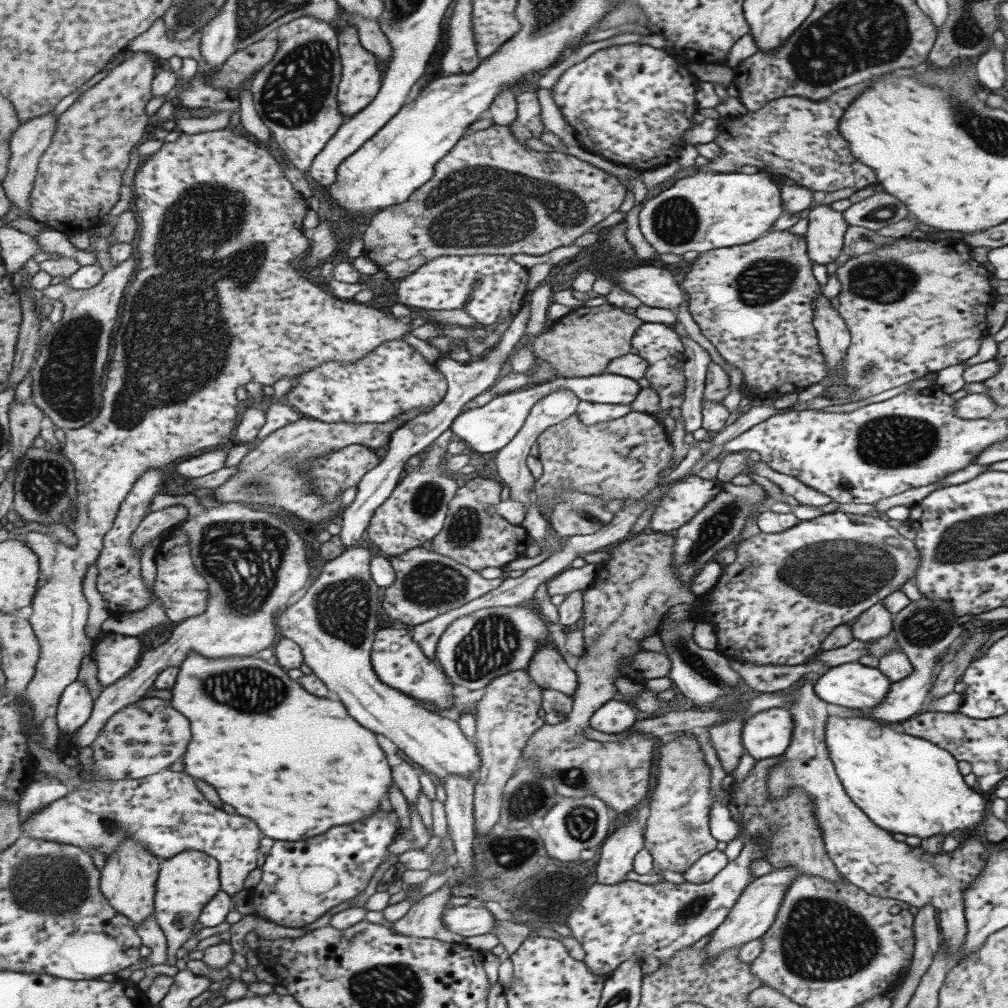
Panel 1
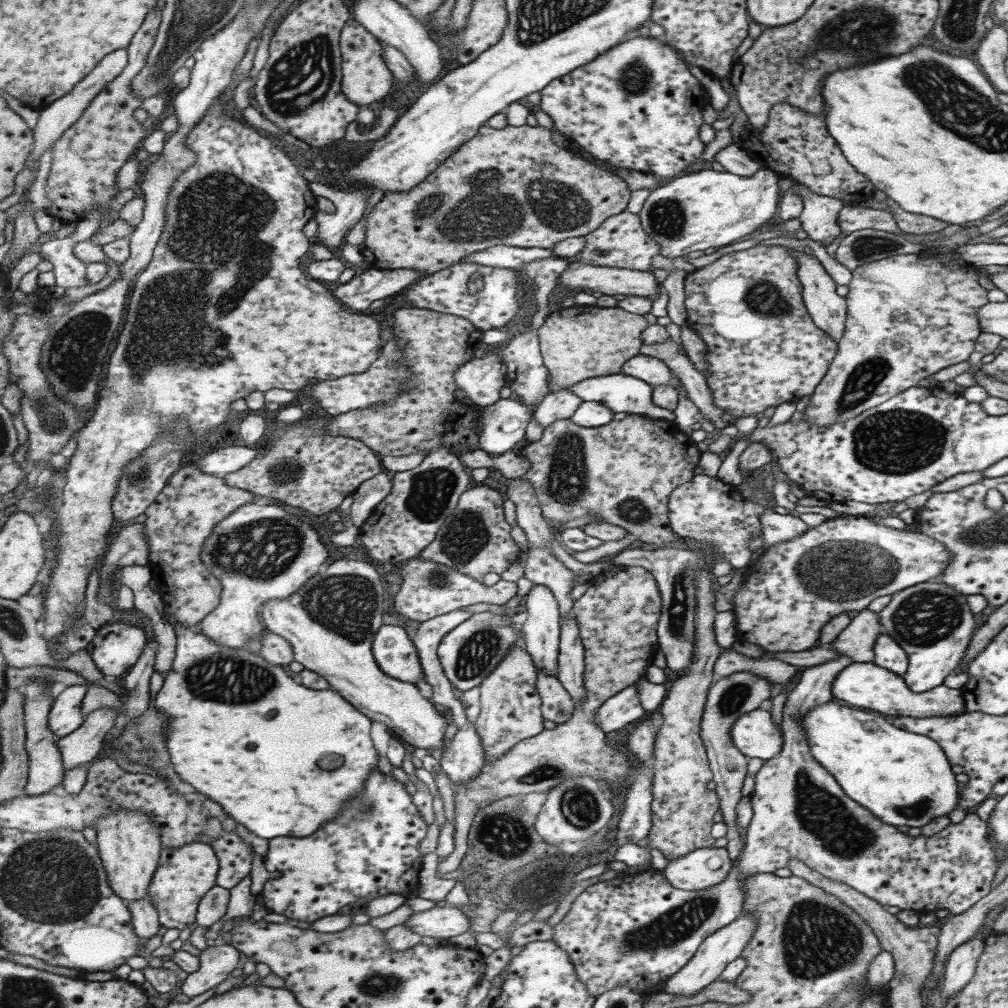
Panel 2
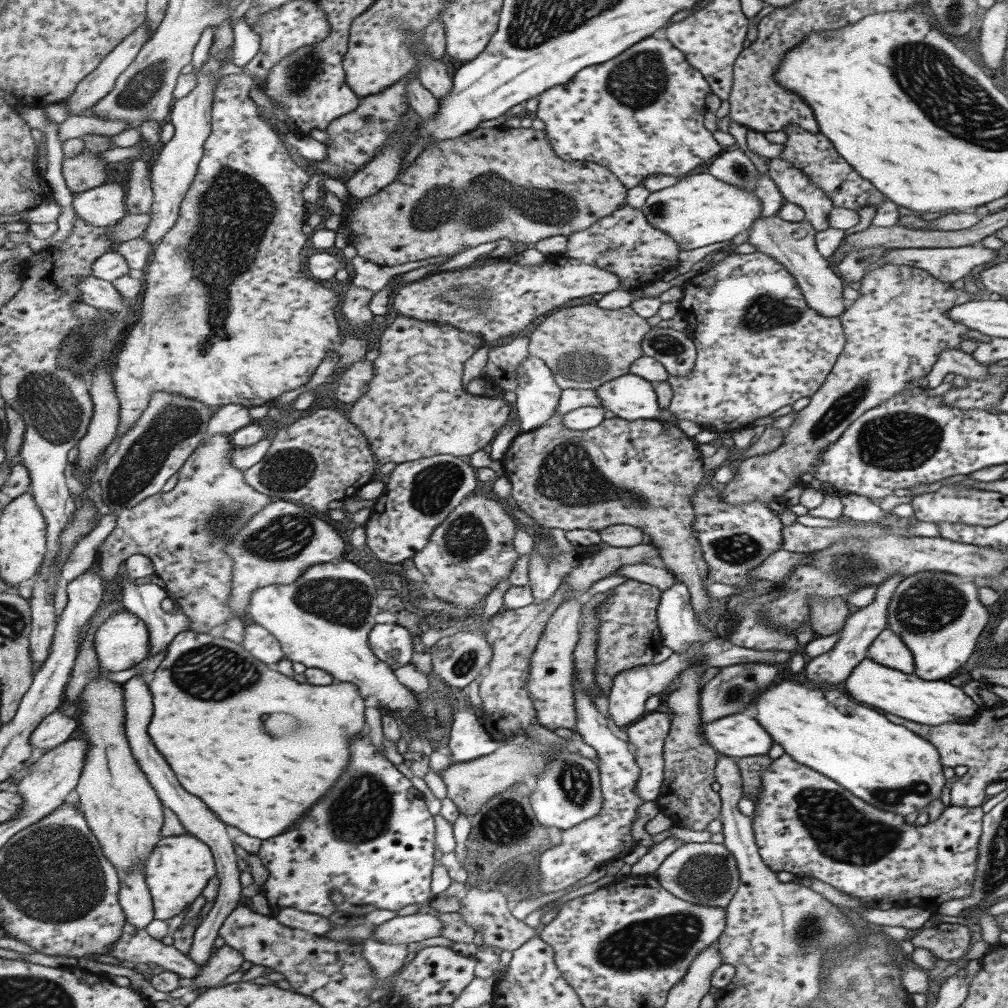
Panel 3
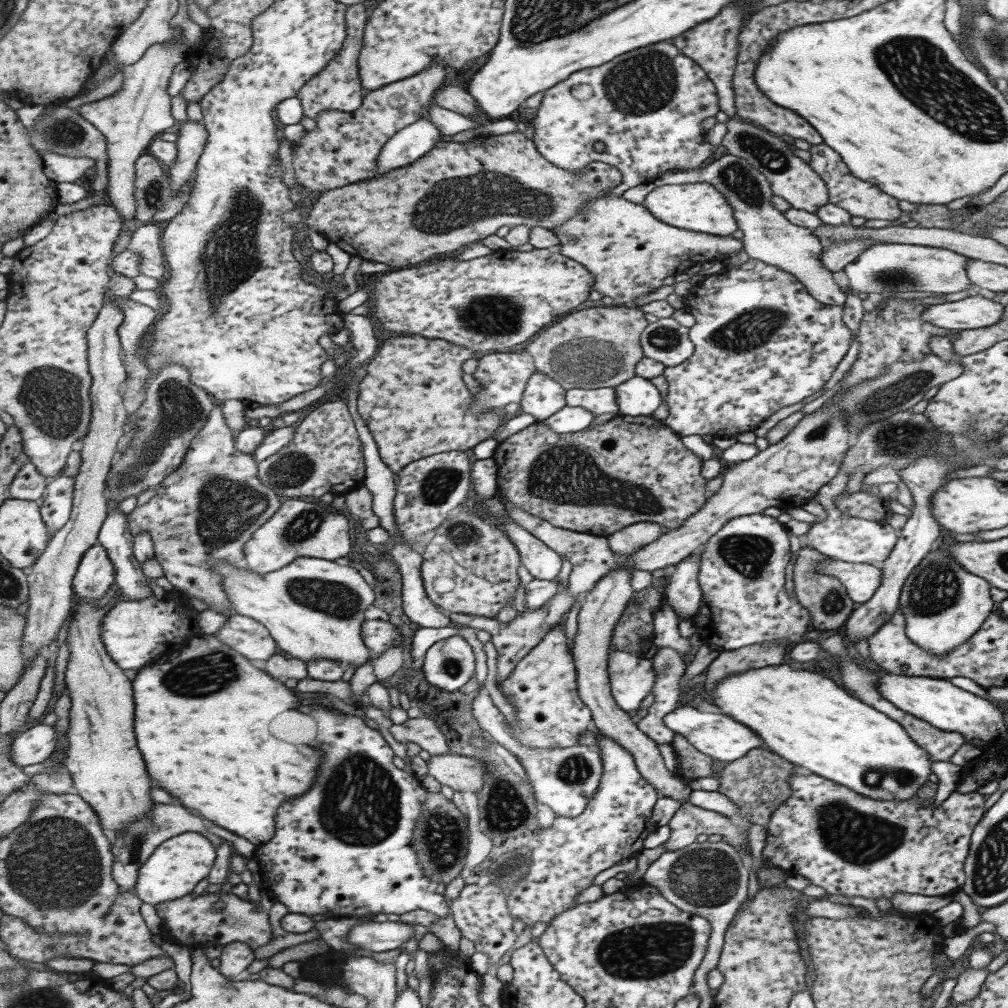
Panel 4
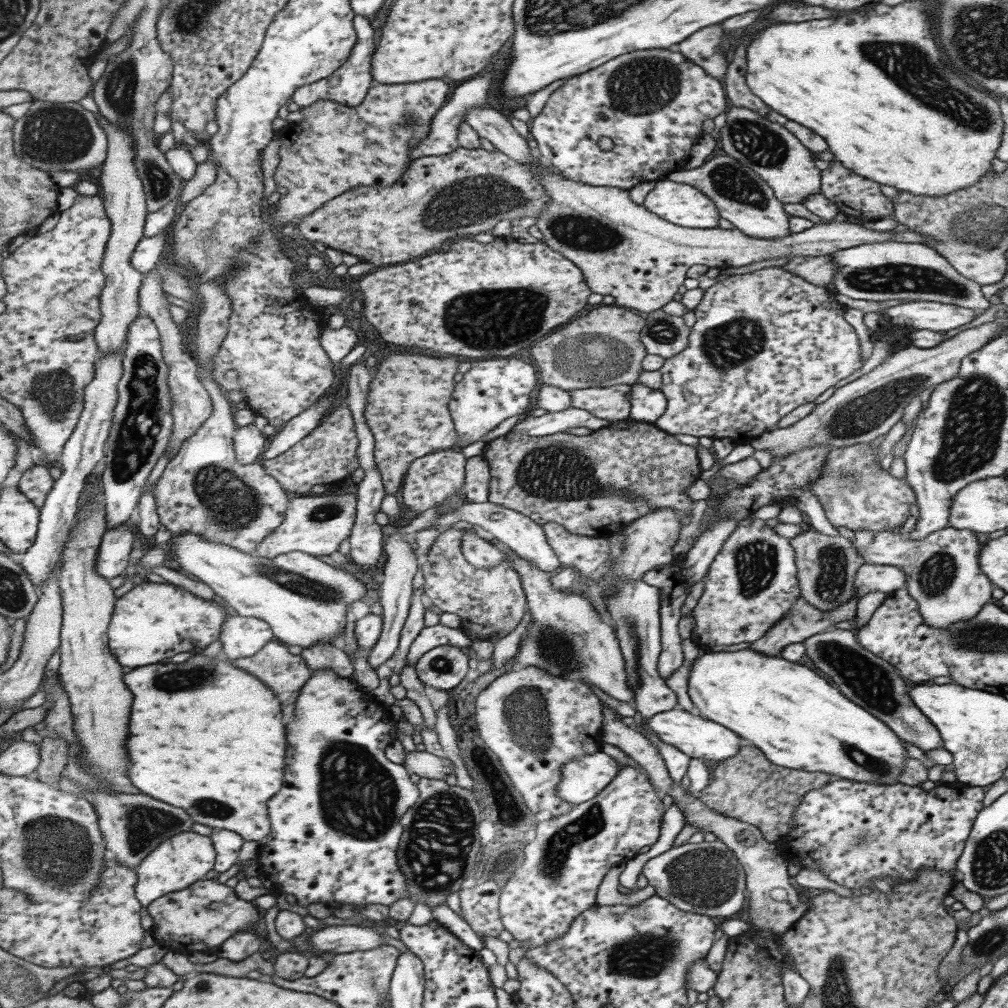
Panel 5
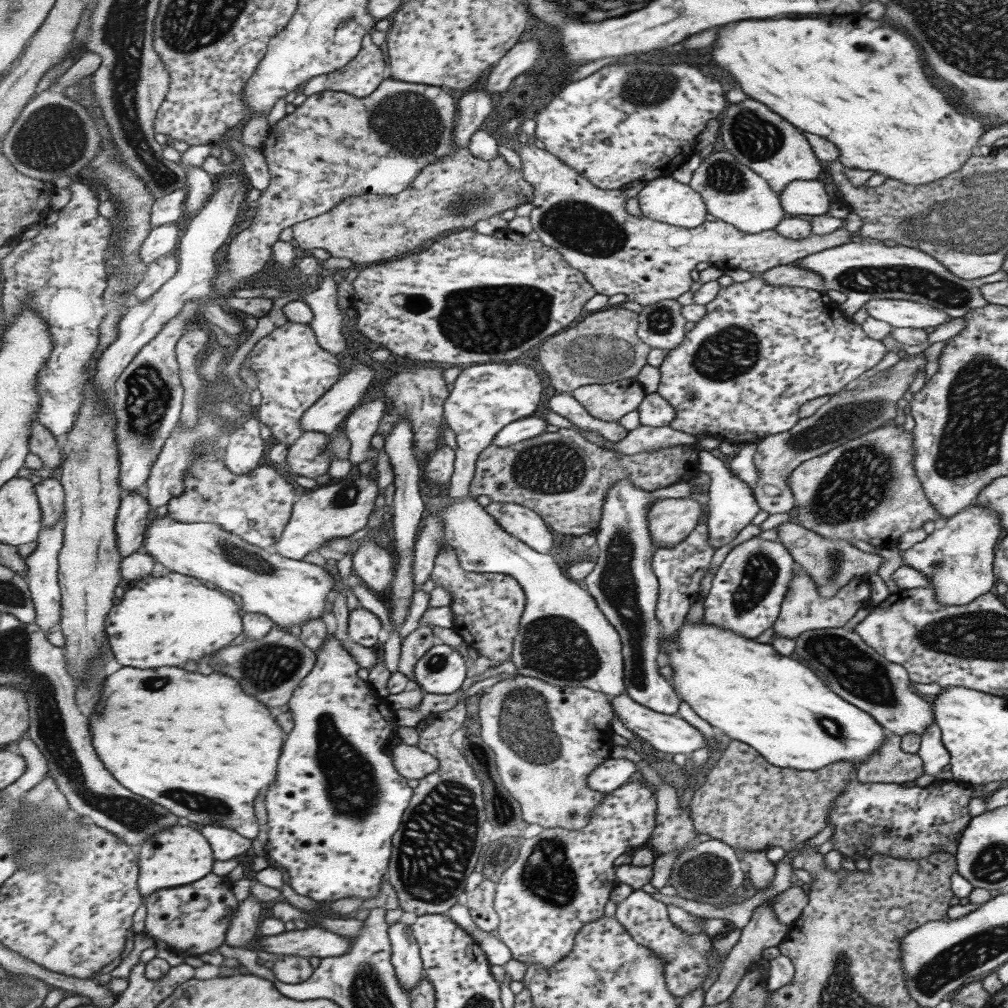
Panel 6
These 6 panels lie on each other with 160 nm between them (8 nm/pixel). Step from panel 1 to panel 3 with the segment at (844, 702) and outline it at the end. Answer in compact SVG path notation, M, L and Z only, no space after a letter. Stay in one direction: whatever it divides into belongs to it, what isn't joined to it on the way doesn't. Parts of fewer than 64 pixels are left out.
M865 657L851 669L849 676L844 680L847 688L847 695L858 703L865 706L876 707L883 709L886 713L898 716L899 718L910 720L926 726L935 726L937 724L945 724L947 722L959 722L967 724L972 720L978 711L981 709L969 698L959 687L948 683L948 680L923 680L915 673L905 674L904 672L896 671L892 668L884 667L872 661L869 657Z

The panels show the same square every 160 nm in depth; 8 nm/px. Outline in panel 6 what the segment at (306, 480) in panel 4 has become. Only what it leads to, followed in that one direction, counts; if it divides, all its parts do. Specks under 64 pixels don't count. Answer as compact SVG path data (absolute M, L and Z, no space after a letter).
M347 426L340 428L335 435L325 435L318 431L304 432L303 437L288 449L288 469L301 476L317 478L329 472L329 458L337 456L349 459L351 447Z

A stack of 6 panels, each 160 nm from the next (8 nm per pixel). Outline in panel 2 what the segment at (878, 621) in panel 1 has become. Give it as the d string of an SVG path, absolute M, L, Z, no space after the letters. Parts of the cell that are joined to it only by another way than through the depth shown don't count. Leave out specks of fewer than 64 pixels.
M865 608L851 615L850 623L827 647L850 656L852 662L872 662L879 625L875 612Z

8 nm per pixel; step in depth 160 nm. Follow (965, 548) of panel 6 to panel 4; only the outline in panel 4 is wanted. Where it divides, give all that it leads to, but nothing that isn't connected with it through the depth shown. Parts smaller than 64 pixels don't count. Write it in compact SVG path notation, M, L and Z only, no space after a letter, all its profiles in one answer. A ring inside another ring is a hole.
M825 485L816 490L813 497L823 507L827 517L813 522L808 531L798 537L800 546L814 548L829 559L881 566L896 543L897 532L885 521L873 522L841 513L830 503L831 494ZM942 535L933 544L932 549L920 560L919 564L907 575L899 595L898 606L905 619L905 634L907 638L921 648L923 652L932 655L946 655L965 644L965 640L981 626L987 615L993 610L989 597L989 583L980 576L975 576L961 568L947 553L946 548L954 541Z

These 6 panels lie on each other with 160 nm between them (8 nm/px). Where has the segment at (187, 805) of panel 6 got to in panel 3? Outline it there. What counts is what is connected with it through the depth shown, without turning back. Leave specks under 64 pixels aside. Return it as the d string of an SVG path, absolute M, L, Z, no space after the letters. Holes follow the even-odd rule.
M197 631L183 632L179 638L187 638L187 642L175 640L181 642L181 656L167 656L167 666L161 666L149 682L155 698L155 714L149 734L155 746L167 756L183 788L199 796L225 824L237 826L245 834L262 841L282 835L285 826L287 830L295 826L345 772L353 755L350 748L365 726L366 698L353 683L334 682L327 686L299 683L271 670L242 643L223 637L213 638L211 634ZM275 712L293 714L299 722L297 728L301 730L279 740L267 734L263 722Z

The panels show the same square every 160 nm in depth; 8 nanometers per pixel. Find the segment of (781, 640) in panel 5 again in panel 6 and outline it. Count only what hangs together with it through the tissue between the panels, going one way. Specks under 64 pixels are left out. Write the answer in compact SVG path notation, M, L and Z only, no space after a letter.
M797 567L787 583L787 592L784 594L778 617L771 626L773 635L794 639L806 630L843 627L845 622L851 620L853 614L865 605L868 590L863 586L863 580L863 577L851 577L833 596L823 598L818 595L811 577Z

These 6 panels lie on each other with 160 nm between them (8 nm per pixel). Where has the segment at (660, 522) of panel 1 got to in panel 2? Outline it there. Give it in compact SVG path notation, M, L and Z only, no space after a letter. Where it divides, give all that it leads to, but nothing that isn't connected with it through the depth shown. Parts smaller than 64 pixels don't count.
M693 475L685 484L676 486L667 500L667 517L671 529L678 537L693 538L722 556L733 569L746 567L752 550L748 540L760 534L760 517L764 507L743 500L736 485L705 476Z

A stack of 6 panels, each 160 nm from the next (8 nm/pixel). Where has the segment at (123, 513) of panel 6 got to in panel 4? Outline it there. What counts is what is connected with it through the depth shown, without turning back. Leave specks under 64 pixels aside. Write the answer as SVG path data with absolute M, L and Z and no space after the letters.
M97 543L86 552L75 575L75 601L90 603L103 598L116 582L116 574L116 566L108 550L101 543Z

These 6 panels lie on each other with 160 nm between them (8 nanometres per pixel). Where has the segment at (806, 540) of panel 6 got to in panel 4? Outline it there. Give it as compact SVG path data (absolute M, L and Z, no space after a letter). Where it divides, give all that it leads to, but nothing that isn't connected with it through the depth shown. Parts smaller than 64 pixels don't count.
M801 547L795 552L795 563L792 570L793 592L798 603L809 611L810 628L825 631L836 629L844 624L851 614L853 601L849 598L845 587L837 580L837 577L818 573L814 566L822 560L826 560L824 554L811 547Z

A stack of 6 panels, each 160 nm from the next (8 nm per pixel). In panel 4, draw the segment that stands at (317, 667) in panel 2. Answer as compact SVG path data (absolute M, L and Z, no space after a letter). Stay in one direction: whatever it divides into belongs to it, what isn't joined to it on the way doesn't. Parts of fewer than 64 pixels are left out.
M301 557L281 570L259 574L227 561L214 564L222 576L232 608L264 624L282 653L309 662L313 659L338 660L356 668L370 661L363 638L365 612L375 602L375 592L367 580L351 566L322 558Z

